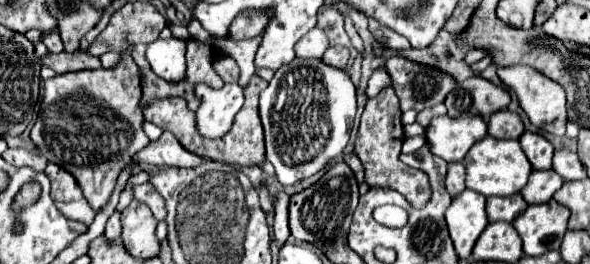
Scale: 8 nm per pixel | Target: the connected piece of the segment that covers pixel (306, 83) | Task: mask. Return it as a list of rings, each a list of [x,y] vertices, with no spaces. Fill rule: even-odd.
[[[294,58],[274,72],[266,90],[260,94],[260,118],[266,136],[266,158],[276,168],[276,176],[282,186],[292,186],[318,170],[322,170],[332,158],[342,154],[348,144],[352,122],[356,114],[356,86],[350,80],[348,70],[324,64],[320,58],[302,60]]]

